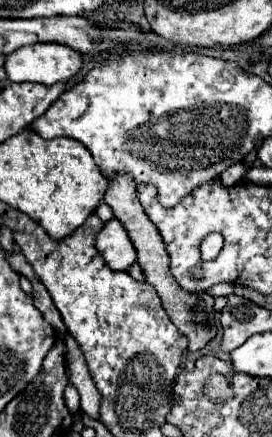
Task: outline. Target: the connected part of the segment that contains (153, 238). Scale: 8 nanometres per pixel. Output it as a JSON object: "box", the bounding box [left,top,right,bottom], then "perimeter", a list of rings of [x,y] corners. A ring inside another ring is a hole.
{"box":[103,174,219,352],"perimeter":[[[115,174],[115,176],[107,178],[107,192],[103,196],[103,202],[113,210],[113,216],[127,230],[127,234],[137,250],[137,262],[145,274],[145,280],[147,280],[147,284],[151,284],[157,290],[157,294],[161,298],[161,306],[169,314],[171,322],[177,326],[177,330],[185,338],[189,338],[187,350],[197,352],[209,340],[213,340],[219,330],[219,314],[215,314],[215,310],[213,310],[213,298],[209,294],[189,294],[189,292],[181,290],[181,286],[177,286],[175,278],[169,272],[169,254],[165,252],[165,244],[161,240],[161,234],[159,234],[157,226],[147,218],[139,198],[137,198],[135,188],[137,186],[129,174]],[[199,302],[201,302],[201,308],[199,308]]]}

